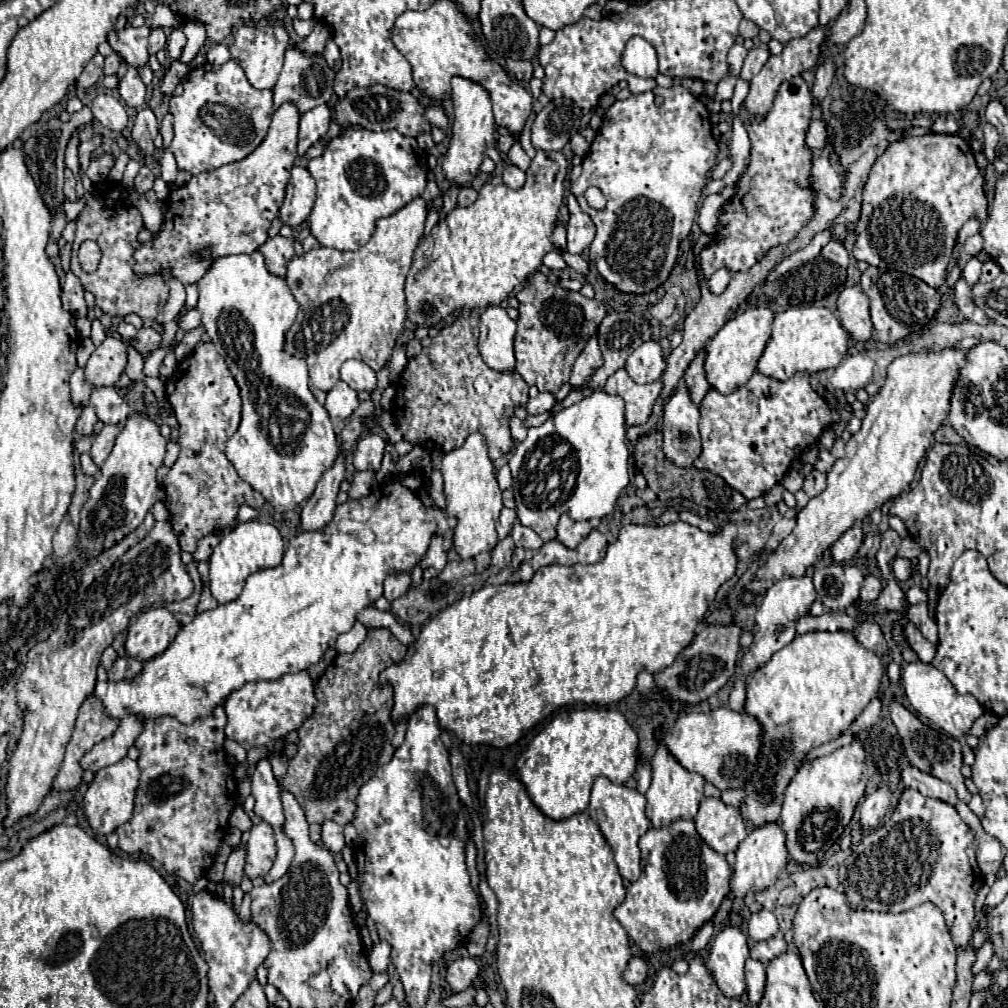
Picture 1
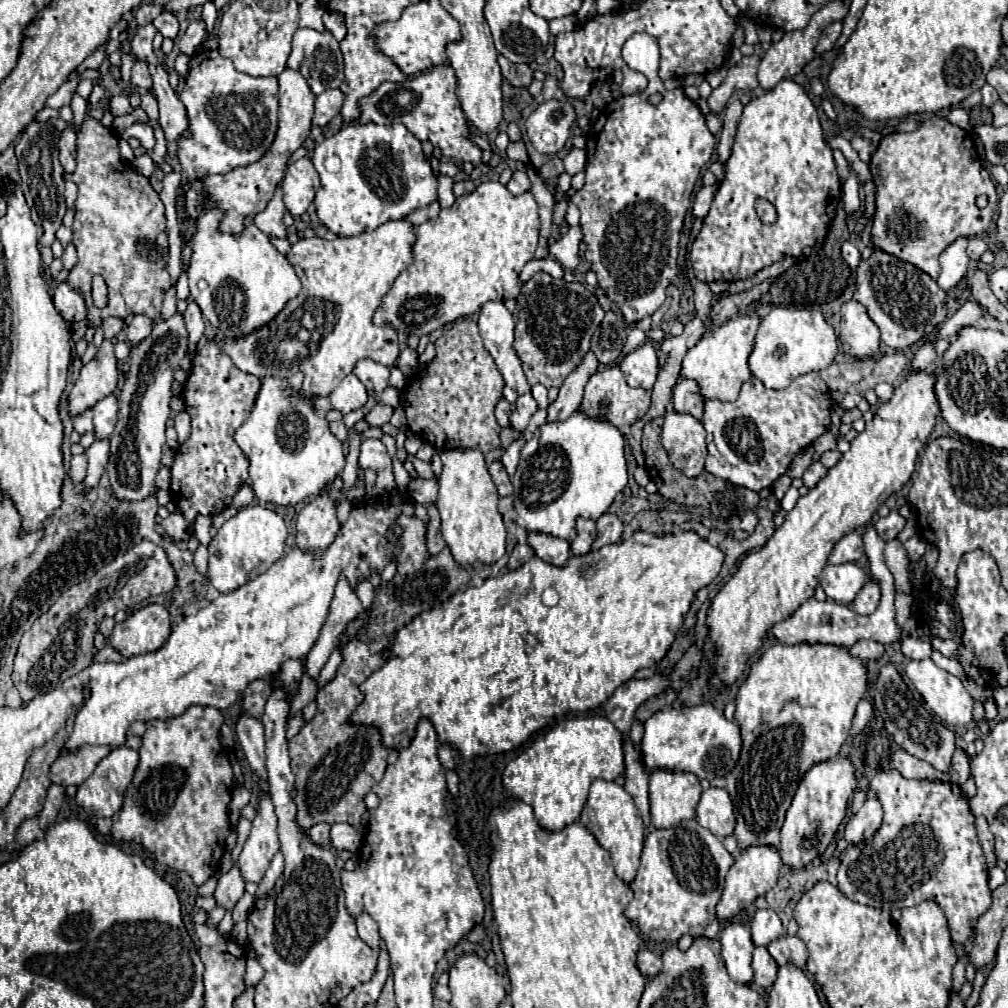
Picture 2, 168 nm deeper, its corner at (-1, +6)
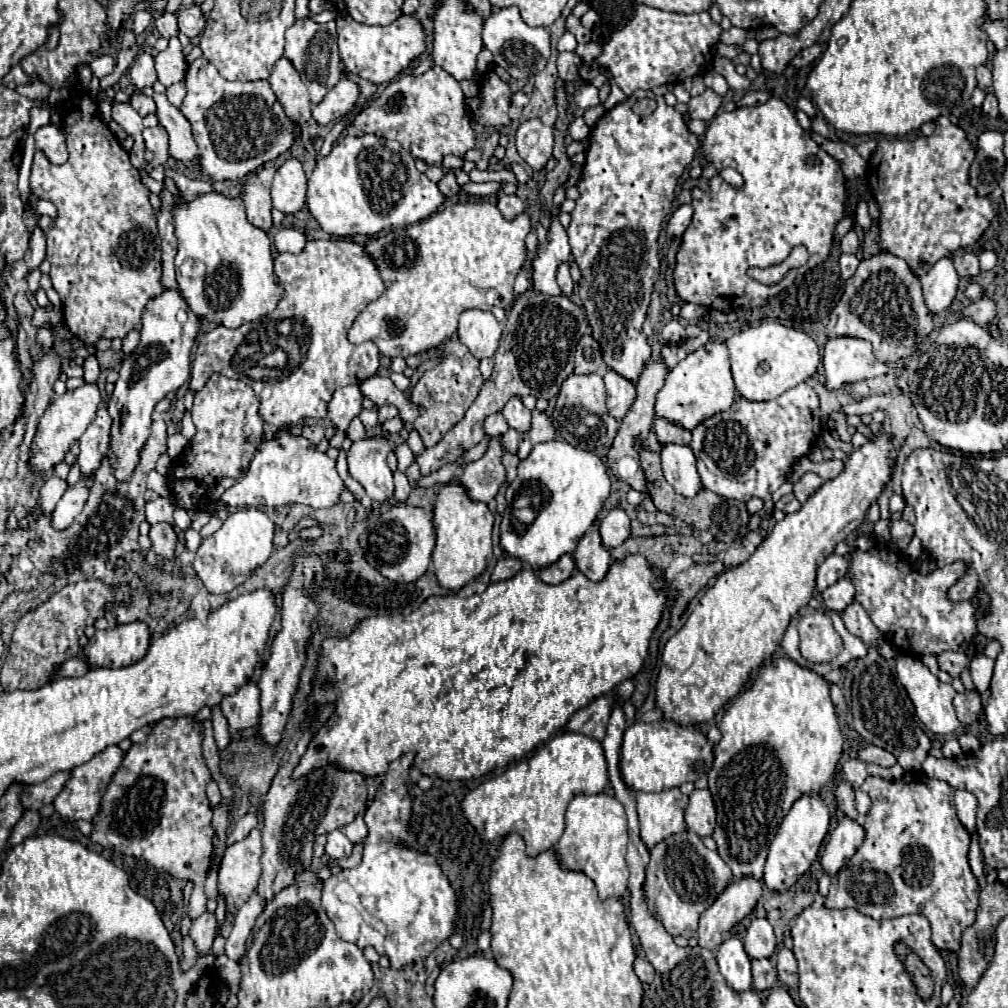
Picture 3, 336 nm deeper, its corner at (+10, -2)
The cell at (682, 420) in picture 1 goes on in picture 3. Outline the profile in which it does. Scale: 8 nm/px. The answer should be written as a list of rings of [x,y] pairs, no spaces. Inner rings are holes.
[[[663,445],[661,463],[663,463],[665,479],[679,495],[693,499],[703,489],[695,467],[695,455],[689,447]]]

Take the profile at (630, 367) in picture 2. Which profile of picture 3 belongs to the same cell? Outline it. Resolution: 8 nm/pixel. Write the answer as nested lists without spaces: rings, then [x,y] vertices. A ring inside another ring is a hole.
[[[615,371],[605,373],[605,389],[607,389],[607,409],[609,415],[615,419],[623,419],[623,415],[629,411],[631,403],[635,401],[635,383],[623,379]]]

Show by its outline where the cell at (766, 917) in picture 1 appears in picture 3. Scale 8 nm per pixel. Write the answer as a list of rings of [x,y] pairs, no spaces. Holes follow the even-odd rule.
[[[753,919],[743,939],[745,951],[751,959],[771,957],[775,953],[775,933],[767,919]]]

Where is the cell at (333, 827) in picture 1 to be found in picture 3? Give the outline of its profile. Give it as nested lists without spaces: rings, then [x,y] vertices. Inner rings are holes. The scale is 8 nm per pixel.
[[[339,829],[337,831],[331,831],[327,835],[327,845],[325,845],[325,851],[331,859],[345,859],[351,855],[353,851],[353,843],[347,839],[347,835],[343,835]]]

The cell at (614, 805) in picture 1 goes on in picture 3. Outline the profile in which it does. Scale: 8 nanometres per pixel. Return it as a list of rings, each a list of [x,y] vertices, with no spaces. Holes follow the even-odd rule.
[[[607,793],[575,797],[567,807],[565,831],[555,849],[561,867],[569,871],[581,871],[595,881],[601,901],[609,897],[619,899],[625,895],[629,879],[629,869],[625,861],[627,817],[623,805],[615,797]]]

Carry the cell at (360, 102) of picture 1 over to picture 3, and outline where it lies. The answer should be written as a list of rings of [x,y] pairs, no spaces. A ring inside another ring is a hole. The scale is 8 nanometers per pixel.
[[[431,67],[425,75],[401,75],[399,81],[389,83],[381,95],[365,107],[347,127],[349,135],[373,133],[383,139],[399,141],[415,159],[427,165],[441,165],[445,155],[461,157],[475,147],[475,133],[471,129],[471,117],[465,107],[465,97],[457,79],[445,69]],[[437,117],[447,117],[447,123],[437,123]]]

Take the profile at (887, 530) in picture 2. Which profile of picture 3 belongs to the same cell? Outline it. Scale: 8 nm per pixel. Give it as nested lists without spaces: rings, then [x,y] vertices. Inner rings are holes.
[[[899,519],[891,525],[891,537],[893,537],[893,543],[897,543],[899,549],[907,549],[909,541],[913,539],[913,525]]]

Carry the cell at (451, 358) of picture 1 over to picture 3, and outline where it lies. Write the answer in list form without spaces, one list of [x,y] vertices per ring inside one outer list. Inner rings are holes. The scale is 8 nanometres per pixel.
[[[449,339],[443,345],[443,351],[447,353],[447,359],[425,371],[423,377],[417,381],[417,385],[413,387],[413,401],[419,403],[423,407],[423,415],[419,419],[415,419],[413,423],[407,423],[405,429],[417,429],[425,447],[433,447],[435,443],[441,441],[441,437],[463,419],[465,411],[471,407],[471,403],[475,401],[481,385],[483,385],[483,377],[479,371],[479,361],[469,353],[469,349],[459,343],[459,339]]]

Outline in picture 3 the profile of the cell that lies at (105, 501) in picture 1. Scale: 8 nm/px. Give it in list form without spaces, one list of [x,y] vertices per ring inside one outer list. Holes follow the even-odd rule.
[[[167,289],[153,297],[145,305],[141,323],[141,343],[123,359],[119,381],[109,399],[109,413],[113,417],[109,459],[115,465],[117,479],[121,481],[129,479],[139,463],[139,451],[151,433],[151,413],[155,403],[189,381],[191,347],[201,329],[201,317],[189,309],[179,289]]]

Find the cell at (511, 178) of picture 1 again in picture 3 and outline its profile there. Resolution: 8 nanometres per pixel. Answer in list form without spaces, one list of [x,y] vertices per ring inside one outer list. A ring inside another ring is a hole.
[[[505,193],[499,195],[497,207],[505,219],[515,219],[517,215],[521,215],[525,211],[525,205],[517,195],[505,195]]]

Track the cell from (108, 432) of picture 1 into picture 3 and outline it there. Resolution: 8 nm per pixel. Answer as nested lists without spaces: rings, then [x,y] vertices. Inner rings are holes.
[[[83,479],[73,489],[67,489],[65,495],[59,499],[59,503],[51,515],[51,523],[57,531],[63,531],[65,527],[69,527],[73,523],[73,519],[83,511],[91,485],[93,485],[91,479]]]

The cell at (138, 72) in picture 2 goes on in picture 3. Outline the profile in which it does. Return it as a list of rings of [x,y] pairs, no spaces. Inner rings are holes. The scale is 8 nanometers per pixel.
[[[139,53],[129,69],[131,81],[137,89],[145,89],[151,87],[157,81],[157,73],[155,73],[155,59],[151,53]]]

